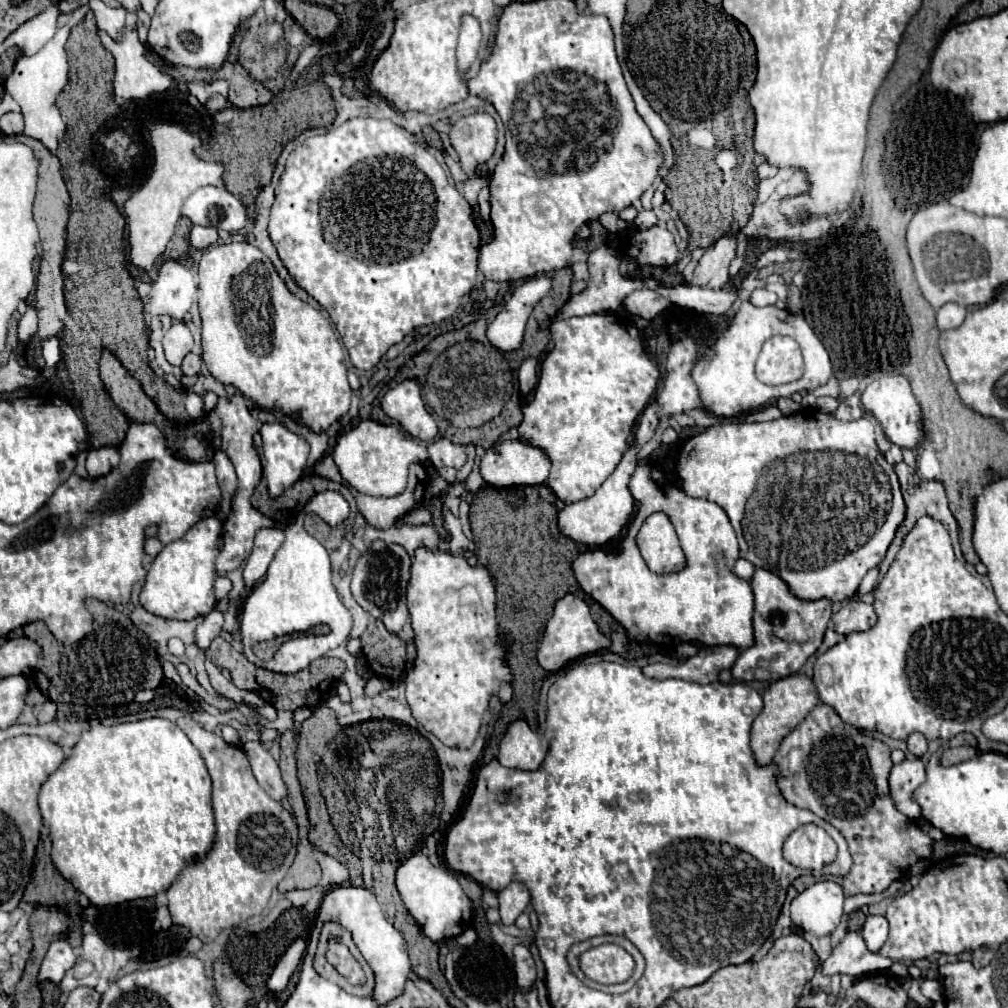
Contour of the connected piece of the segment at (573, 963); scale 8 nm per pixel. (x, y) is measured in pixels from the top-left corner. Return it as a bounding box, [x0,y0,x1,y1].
[566,942,584,982]

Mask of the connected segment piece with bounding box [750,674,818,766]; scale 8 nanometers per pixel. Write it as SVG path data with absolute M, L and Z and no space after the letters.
M792 674L788 678L772 682L762 698L764 698L764 708L754 720L752 736L750 736L750 746L758 766L766 766L772 762L782 738L790 734L790 730L794 730L794 726L798 726L806 718L806 714L818 704L818 692L814 682L808 676Z

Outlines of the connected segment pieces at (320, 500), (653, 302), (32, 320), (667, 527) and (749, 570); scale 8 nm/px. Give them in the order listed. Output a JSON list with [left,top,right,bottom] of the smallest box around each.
[[304,490,350,526],[624,290,668,320],[18,306,38,342],[636,514,686,574],[732,558,754,580]]

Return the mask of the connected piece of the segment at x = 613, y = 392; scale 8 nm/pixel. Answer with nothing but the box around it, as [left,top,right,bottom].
[518,312,658,502]

